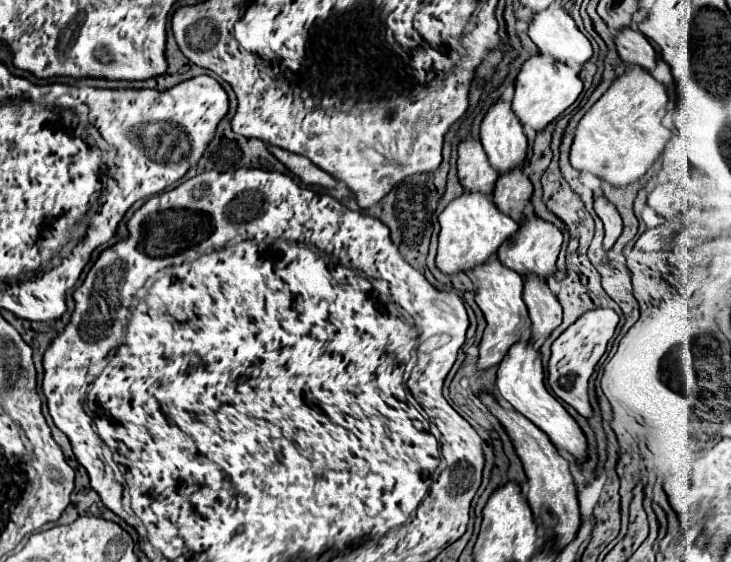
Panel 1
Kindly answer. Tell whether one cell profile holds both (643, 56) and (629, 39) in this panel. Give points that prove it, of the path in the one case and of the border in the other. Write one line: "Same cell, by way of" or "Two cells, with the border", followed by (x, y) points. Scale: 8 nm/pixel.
Same cell, by way of (635, 48)

